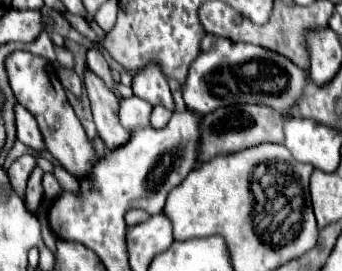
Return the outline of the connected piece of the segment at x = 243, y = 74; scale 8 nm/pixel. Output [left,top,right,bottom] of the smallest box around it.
[183,37,307,115]

